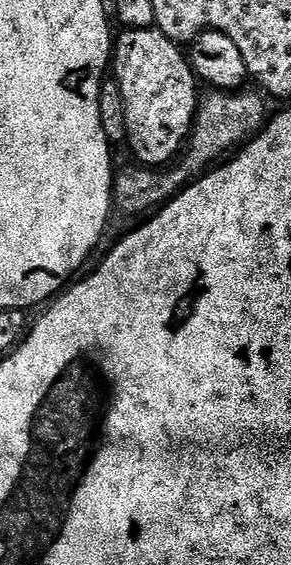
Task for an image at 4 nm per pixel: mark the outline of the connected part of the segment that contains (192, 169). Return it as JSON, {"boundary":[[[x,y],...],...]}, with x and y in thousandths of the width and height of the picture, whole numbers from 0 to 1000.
{"boundary":[[[722,161],[711,163],[711,172],[704,166],[684,177],[680,195],[667,198],[667,227],[653,230],[632,269],[605,288],[581,296],[460,296],[474,299],[433,299],[423,306],[416,301],[392,315],[385,336],[385,356],[402,375],[409,370],[412,375],[460,384],[471,377],[512,379],[540,372],[612,347],[639,329],[663,327],[725,294],[801,273],[835,251],[876,241],[911,223],[921,202],[914,186],[900,181],[900,165],[845,163]]]}

